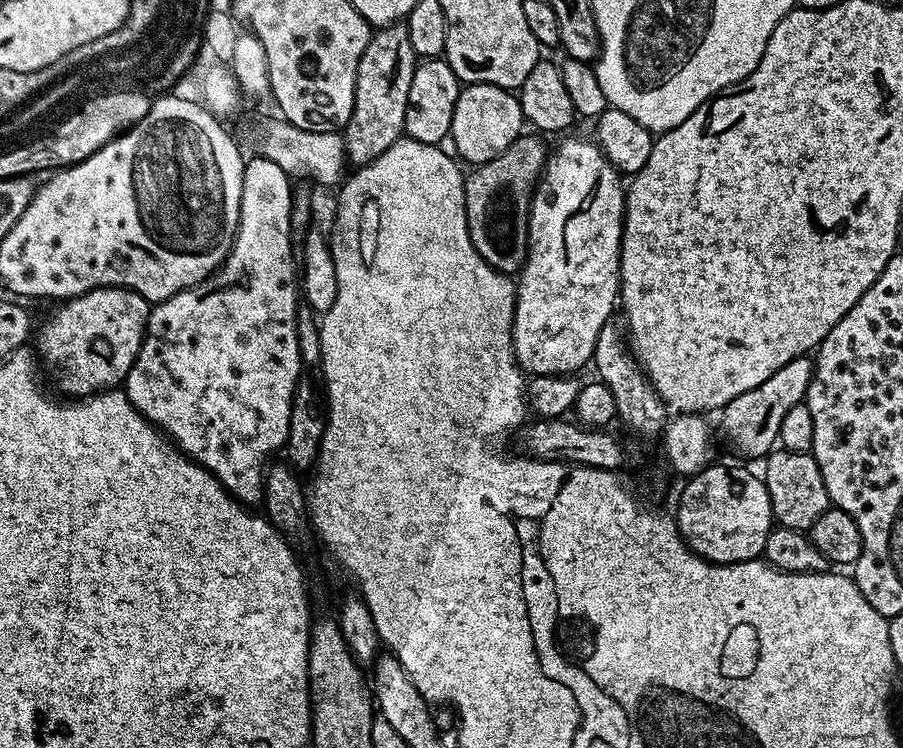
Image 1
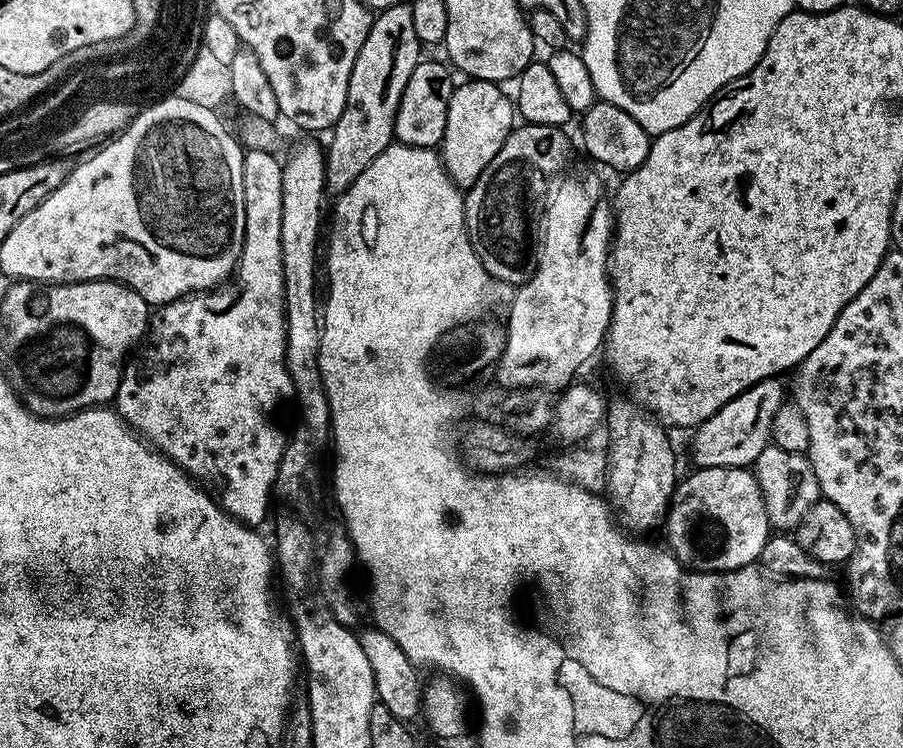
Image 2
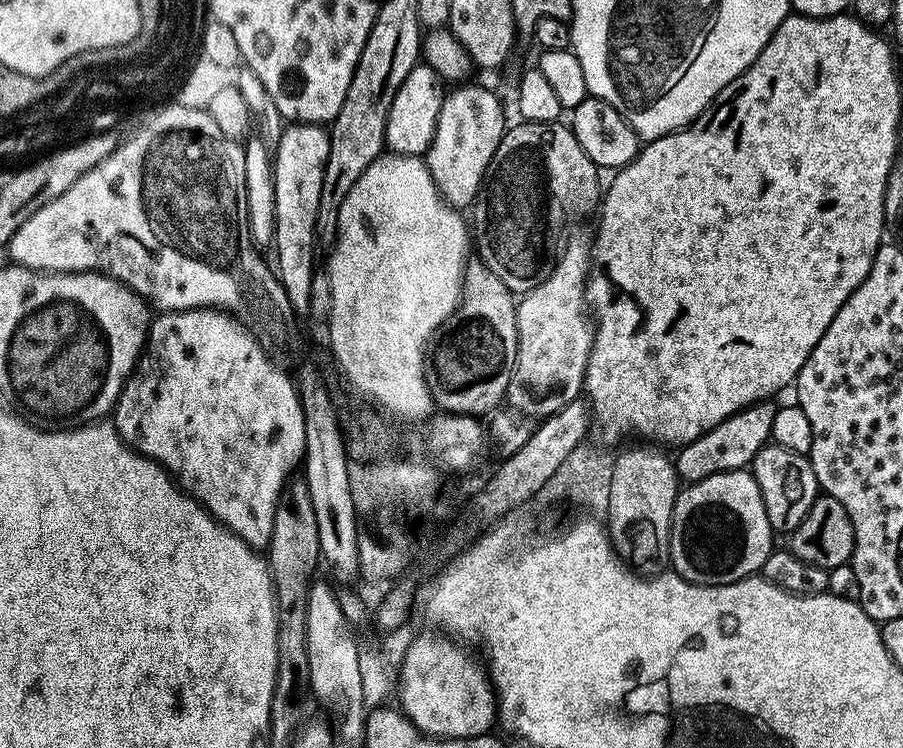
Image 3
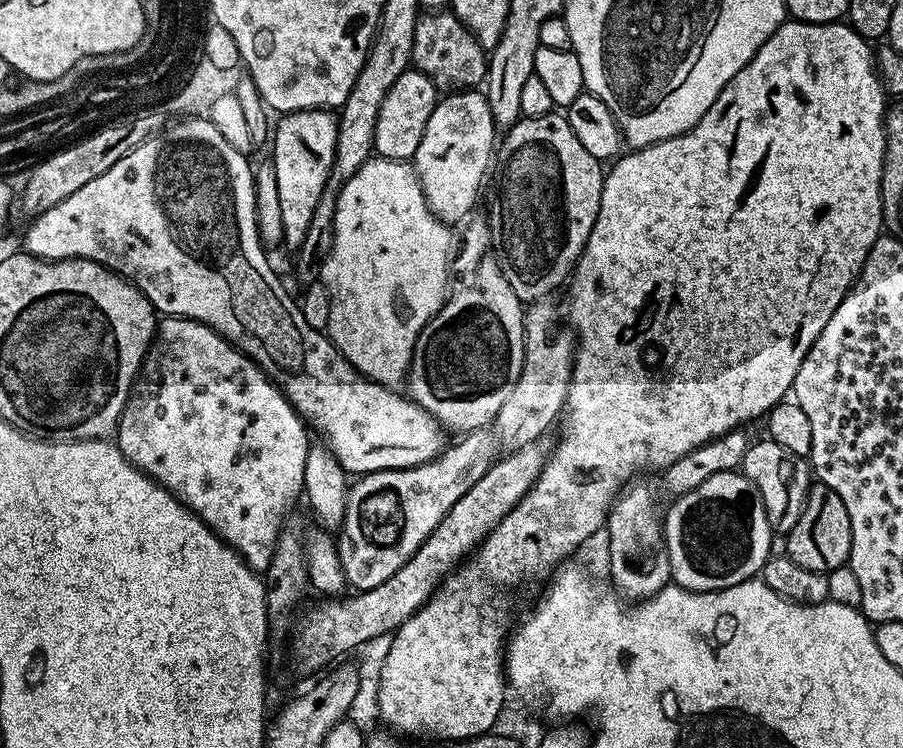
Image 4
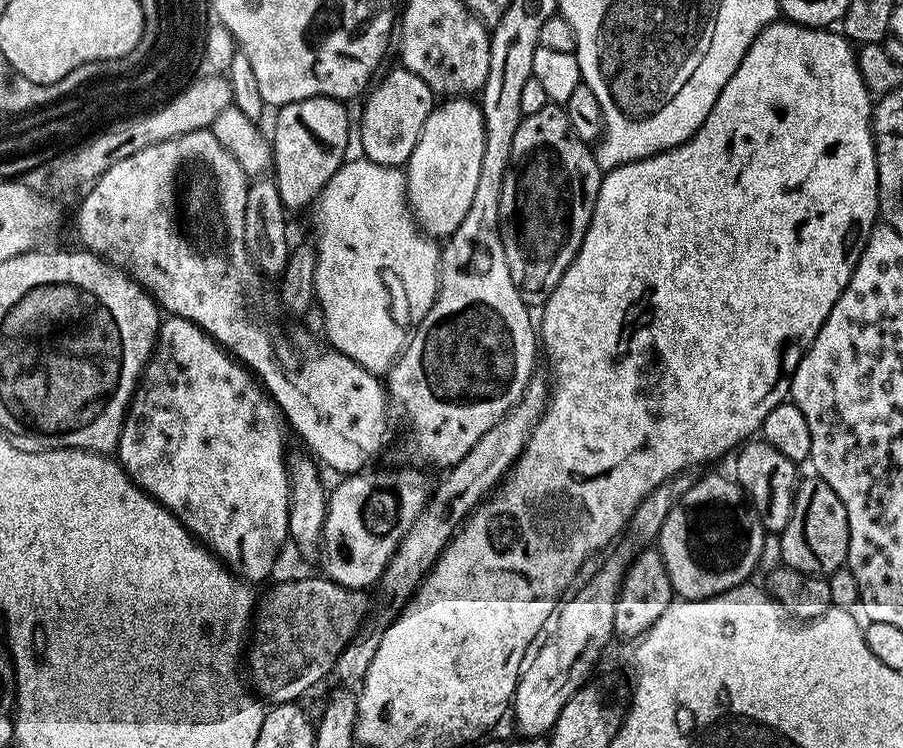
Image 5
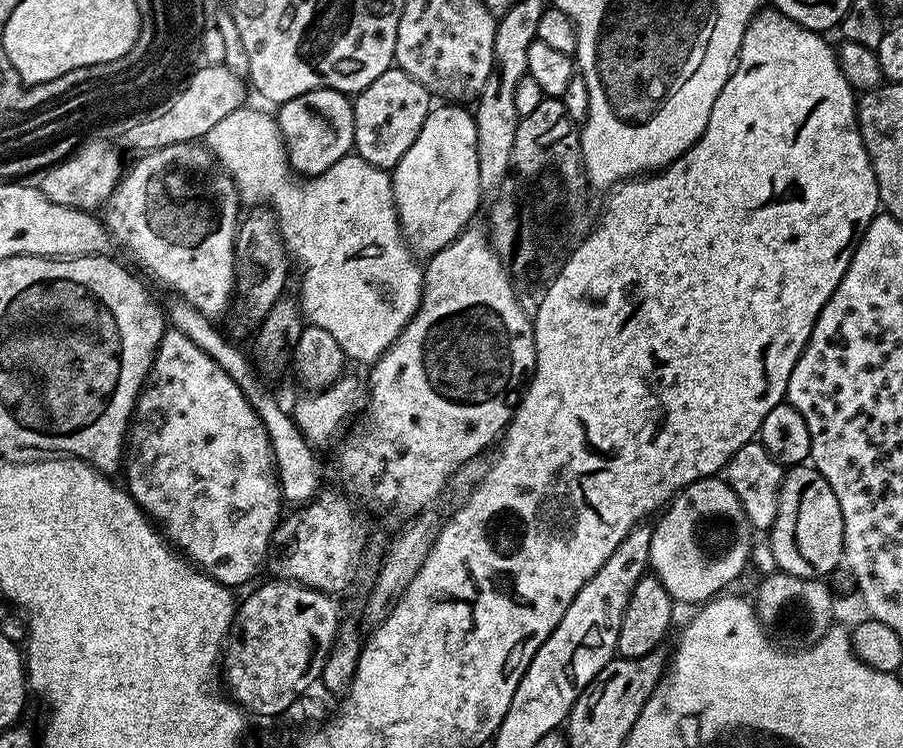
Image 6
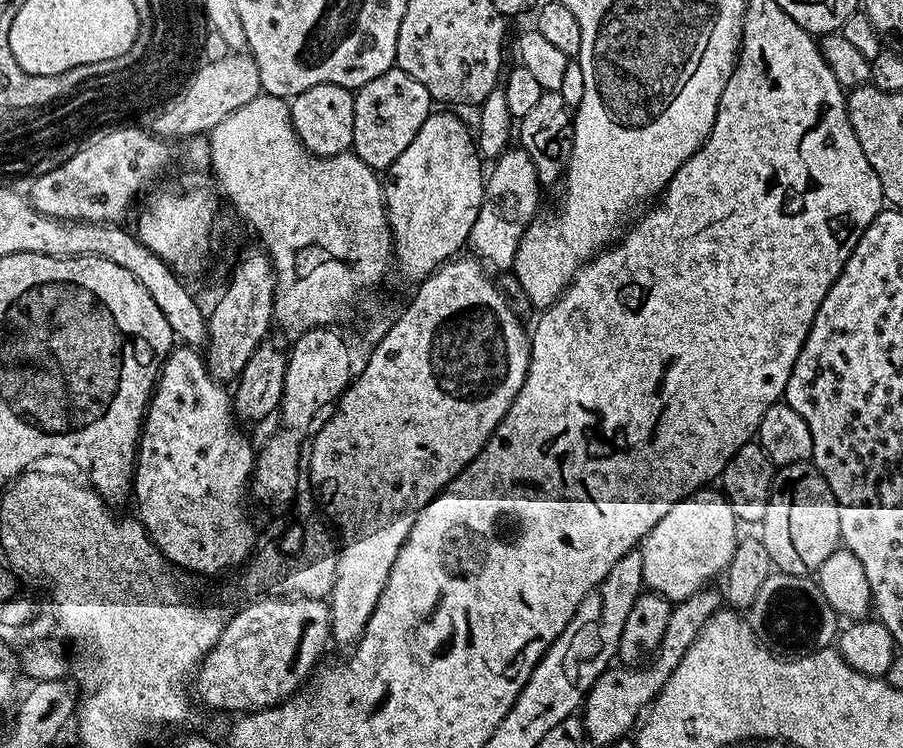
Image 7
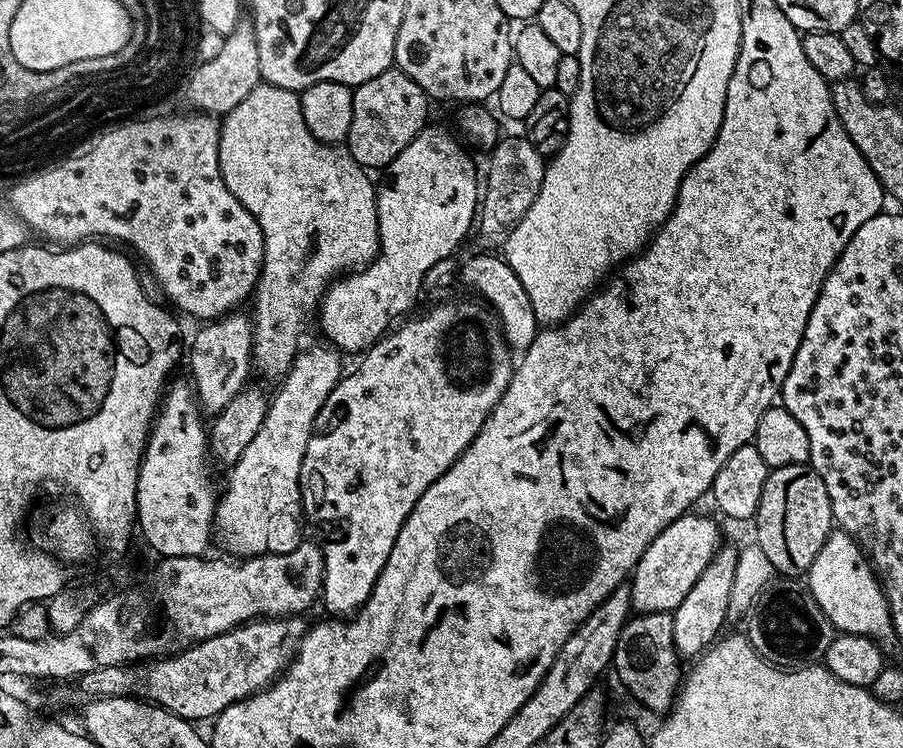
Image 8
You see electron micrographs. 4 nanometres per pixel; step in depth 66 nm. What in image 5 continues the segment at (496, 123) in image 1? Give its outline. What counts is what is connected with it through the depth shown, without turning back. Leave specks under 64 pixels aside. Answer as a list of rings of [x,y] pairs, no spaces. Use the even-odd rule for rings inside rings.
[[[448,98],[437,103],[406,165],[408,205],[421,232],[432,238],[447,238],[462,226],[462,218],[474,202],[483,153],[484,119],[479,103],[472,98]]]

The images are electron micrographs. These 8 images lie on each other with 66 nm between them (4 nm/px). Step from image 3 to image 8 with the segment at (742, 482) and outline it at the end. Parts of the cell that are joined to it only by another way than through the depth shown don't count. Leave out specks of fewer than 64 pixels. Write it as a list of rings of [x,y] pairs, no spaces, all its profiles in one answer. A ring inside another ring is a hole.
[[[685,514],[679,516],[642,554],[630,577],[632,589],[632,607],[637,613],[645,612],[670,612],[676,608],[690,594],[694,582],[702,575],[702,570],[710,566],[710,560],[714,558],[717,548],[722,543],[720,532],[716,524],[708,516],[692,516]]]

